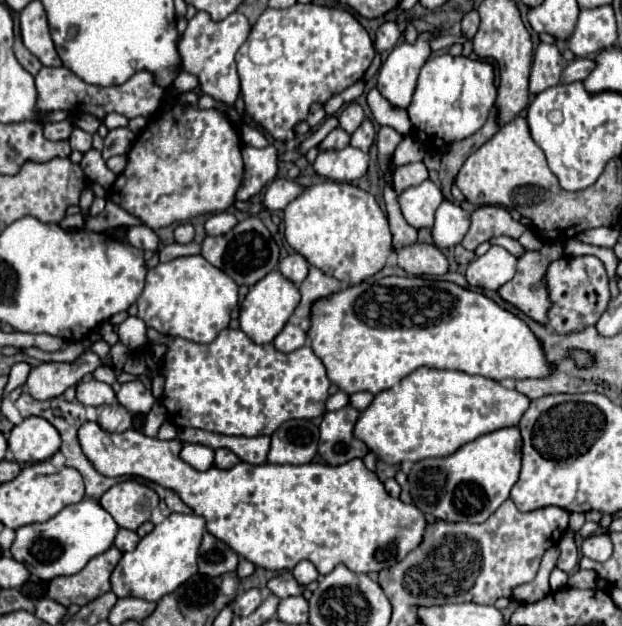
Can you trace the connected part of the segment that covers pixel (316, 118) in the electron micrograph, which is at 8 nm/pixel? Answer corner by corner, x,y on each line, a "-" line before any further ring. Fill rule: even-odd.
314,103
314,105
312,105
312,109
310,109
310,113
308,113
306,123
308,123
310,127
318,127
324,119
326,119
326,113
324,113
322,105
320,105
320,103

